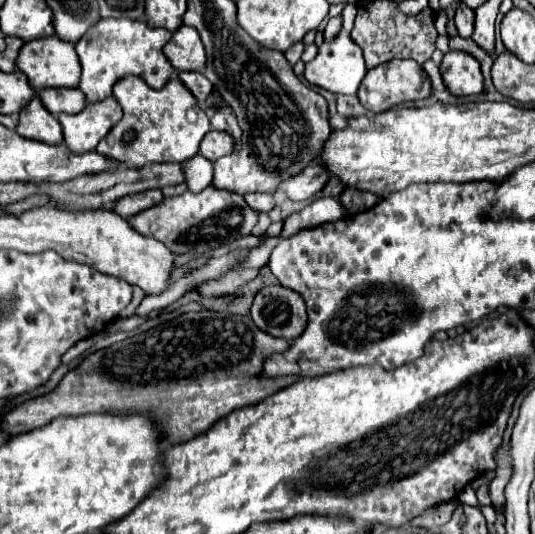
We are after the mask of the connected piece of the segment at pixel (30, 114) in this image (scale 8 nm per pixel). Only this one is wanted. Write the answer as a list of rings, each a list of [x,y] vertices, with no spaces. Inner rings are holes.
[[[38,96],[30,100],[30,104],[20,112],[20,120],[16,132],[24,138],[40,140],[40,142],[62,142],[62,128],[54,114],[50,114]]]

